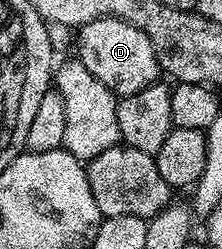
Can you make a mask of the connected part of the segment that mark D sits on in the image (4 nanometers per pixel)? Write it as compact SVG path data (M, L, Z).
M98 18L78 27L77 34L78 60L114 95L141 92L141 88L152 86L160 77L159 61L153 52L153 44L149 44L149 36L133 28L133 24L119 18Z

